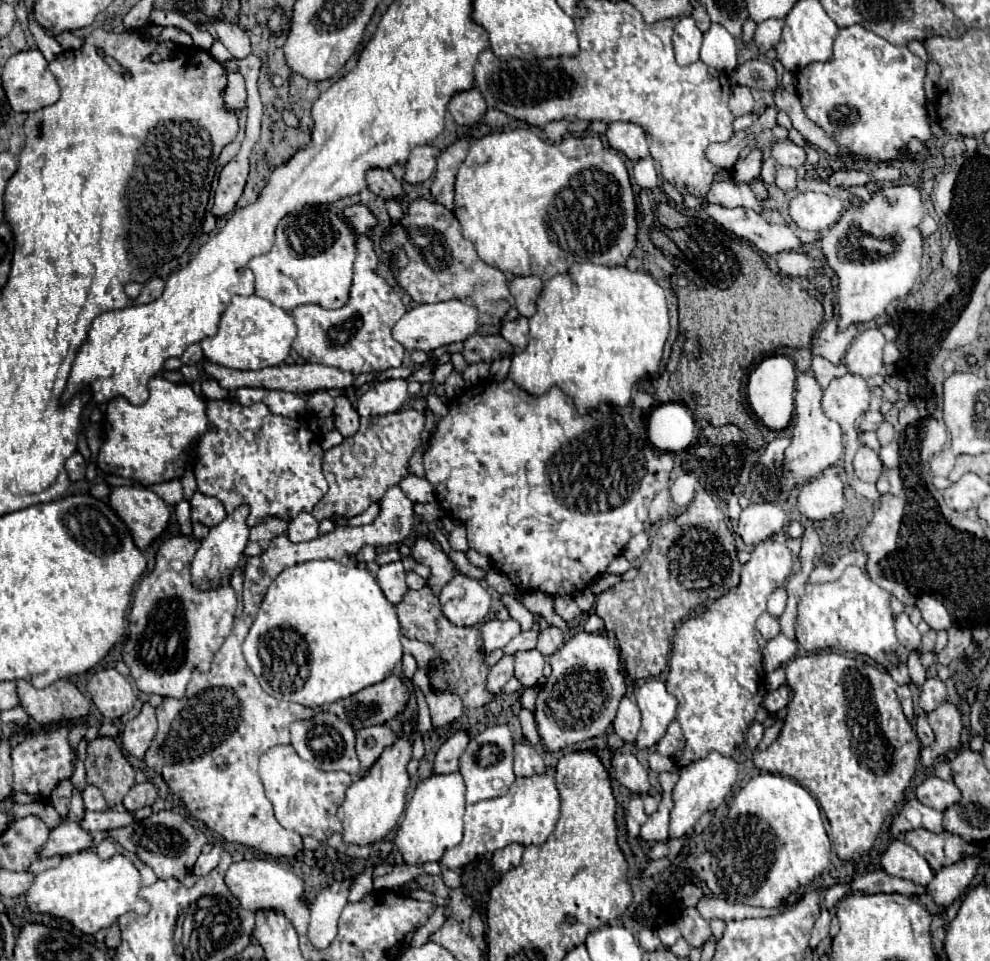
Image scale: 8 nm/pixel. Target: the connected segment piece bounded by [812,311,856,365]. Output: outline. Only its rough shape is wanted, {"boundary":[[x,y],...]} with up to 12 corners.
{"boundary":[[840,315],[818,333],[812,355],[836,365],[856,335],[856,325],[840,331]]}

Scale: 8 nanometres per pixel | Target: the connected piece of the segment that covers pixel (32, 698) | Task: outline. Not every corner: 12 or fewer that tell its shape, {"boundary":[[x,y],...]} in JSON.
{"boundary":[[20,679],[24,711],[40,725],[82,719],[90,701],[66,679],[44,689]]}

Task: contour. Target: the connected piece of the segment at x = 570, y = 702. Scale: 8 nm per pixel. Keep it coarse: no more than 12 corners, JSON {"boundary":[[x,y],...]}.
{"boundary":[[574,633],[534,707],[544,747],[606,733],[626,695],[618,649]]}

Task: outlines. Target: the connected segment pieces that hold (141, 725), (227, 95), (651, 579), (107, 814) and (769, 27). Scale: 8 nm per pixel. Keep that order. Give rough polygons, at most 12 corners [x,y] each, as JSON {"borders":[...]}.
{"borders":[[[144,703],[122,731],[124,749],[142,759],[156,735],[156,713]],[[240,73],[228,75],[224,109],[246,107],[246,87]],[[706,491],[598,595],[632,679],[668,667],[676,623],[740,583]],[[84,811],[80,827],[96,833],[132,823],[128,811]],[[766,19],[754,33],[762,55],[780,41],[784,19]]]}

